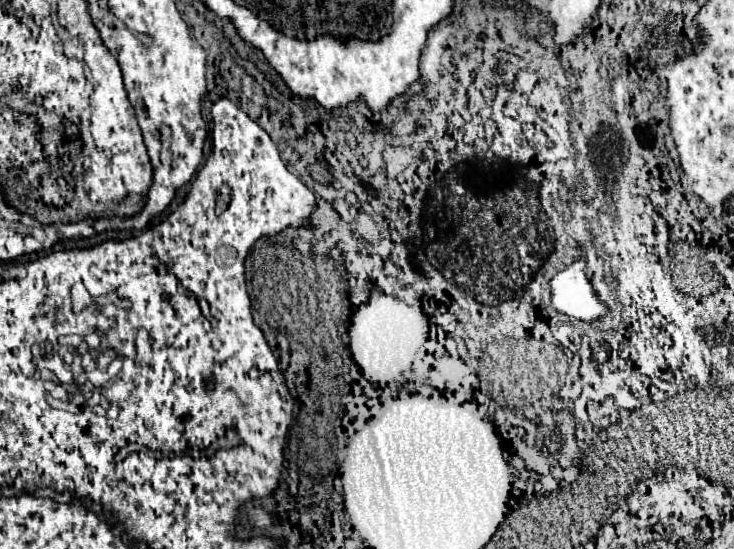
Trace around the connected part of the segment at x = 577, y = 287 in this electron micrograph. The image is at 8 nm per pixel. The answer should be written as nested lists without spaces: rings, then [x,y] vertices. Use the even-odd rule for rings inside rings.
[[[584,261],[568,265],[550,279],[552,307],[574,319],[594,321],[604,315],[604,305],[592,291],[590,279],[584,275]]]

